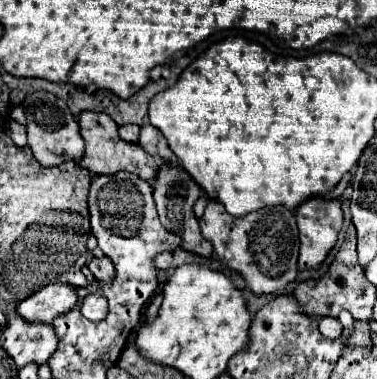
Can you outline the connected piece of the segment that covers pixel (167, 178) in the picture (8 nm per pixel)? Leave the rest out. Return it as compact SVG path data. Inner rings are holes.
M163 161L163 165L157 171L157 177L153 181L153 199L157 205L161 225L165 225L167 231L183 237L183 243L181 243L183 249L207 257L213 253L213 245L201 237L199 219L193 213L193 205L199 195L201 195L201 187L193 181L193 177L181 165L171 165L171 163Z

